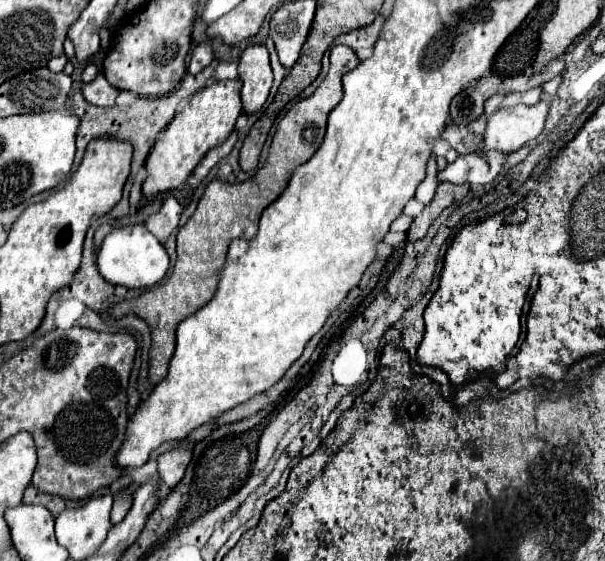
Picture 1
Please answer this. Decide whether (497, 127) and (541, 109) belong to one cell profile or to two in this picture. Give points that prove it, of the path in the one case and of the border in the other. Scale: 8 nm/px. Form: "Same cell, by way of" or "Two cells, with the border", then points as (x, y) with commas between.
Same cell, by way of (519, 123)

